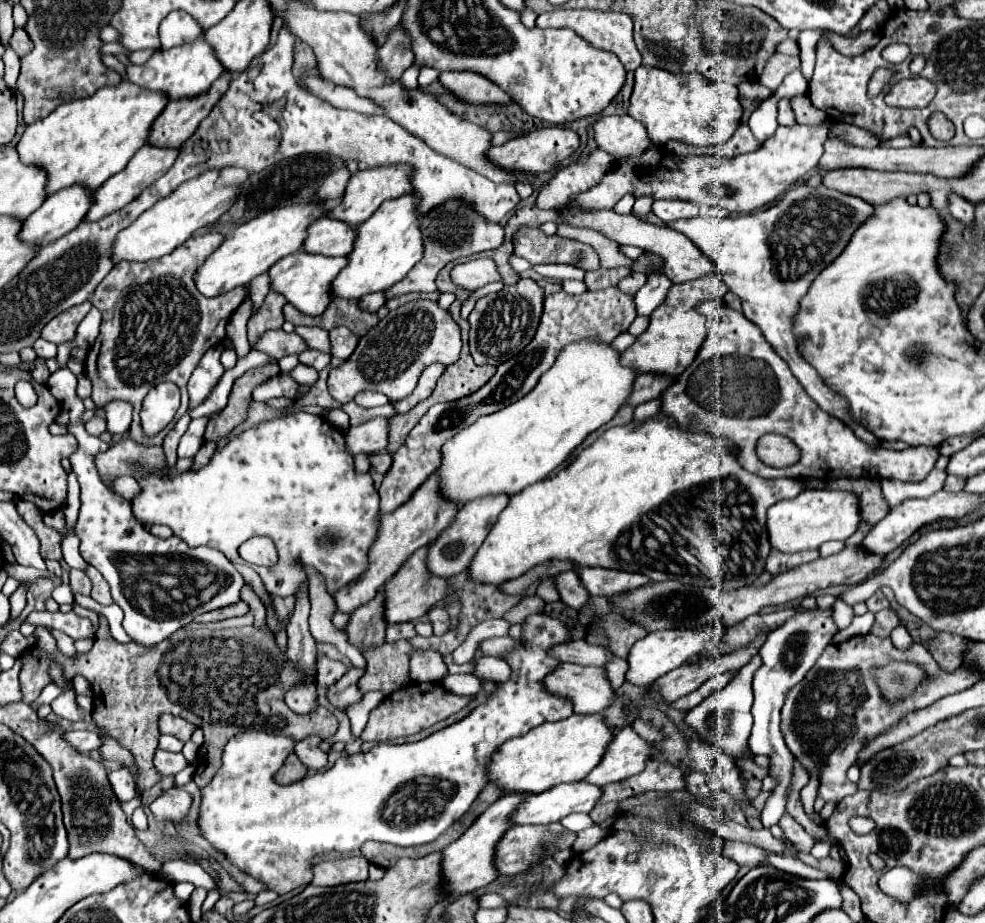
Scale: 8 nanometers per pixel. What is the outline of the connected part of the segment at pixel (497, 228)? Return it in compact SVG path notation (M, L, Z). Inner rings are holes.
M445 203L443 207L439 207L437 211L433 211L431 215L423 217L421 221L421 227L423 227L423 233L425 233L425 255L423 259L409 271L409 275L393 285L387 293L387 299L391 297L397 297L397 295L403 295L403 293L431 293L431 291L437 291L435 287L435 277L439 275L439 271L451 263L451 261L457 261L457 259L465 259L473 253L481 253L481 251L489 251L489 249L495 249L503 243L503 227L499 223L485 223L477 213L469 211L463 203ZM441 209L441 215L437 215ZM467 229L467 233L465 233Z

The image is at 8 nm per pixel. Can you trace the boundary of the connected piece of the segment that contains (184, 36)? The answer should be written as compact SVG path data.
M173 11L167 19L163 19L159 27L159 39L161 49L171 49L177 45L183 45L191 39L197 39L201 35L201 27L197 27L197 21L193 17L185 15L185 11Z

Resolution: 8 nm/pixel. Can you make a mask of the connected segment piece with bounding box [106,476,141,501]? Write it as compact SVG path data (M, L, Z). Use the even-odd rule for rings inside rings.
M131 476L118 477L112 483L106 485L128 501L131 501L135 495L141 492L140 485Z

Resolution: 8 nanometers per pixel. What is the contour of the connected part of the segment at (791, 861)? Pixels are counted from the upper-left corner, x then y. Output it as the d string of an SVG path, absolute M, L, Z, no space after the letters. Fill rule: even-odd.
M769 855L769 865L785 871L785 873L793 873L797 877L803 877L807 879L813 879L819 875L817 869L805 865L801 860L795 859L795 857L789 857L789 855Z

